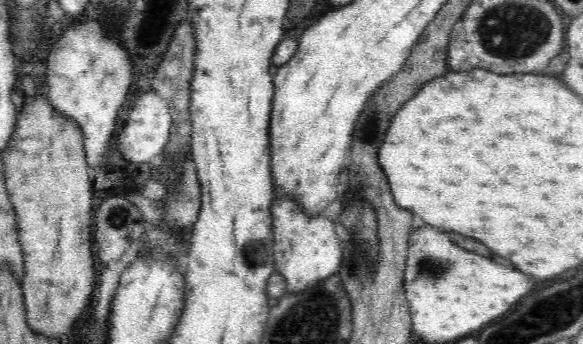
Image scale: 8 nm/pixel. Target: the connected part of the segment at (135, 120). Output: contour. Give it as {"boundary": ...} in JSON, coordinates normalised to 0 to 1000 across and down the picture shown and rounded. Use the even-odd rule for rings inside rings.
{"boundary":[[[247,270],[233,294],[226,323],[220,334],[216,363],[208,375],[202,404],[202,439],[213,462],[233,468],[233,474],[254,474],[261,456],[274,451],[290,413],[293,369],[293,323],[290,305],[271,270]]]}

